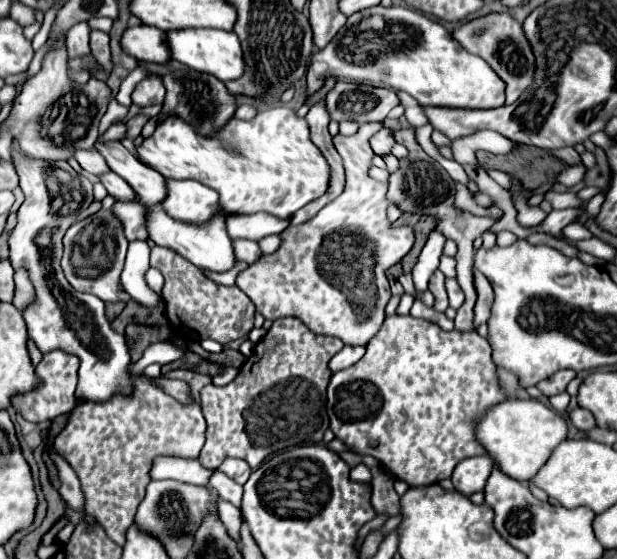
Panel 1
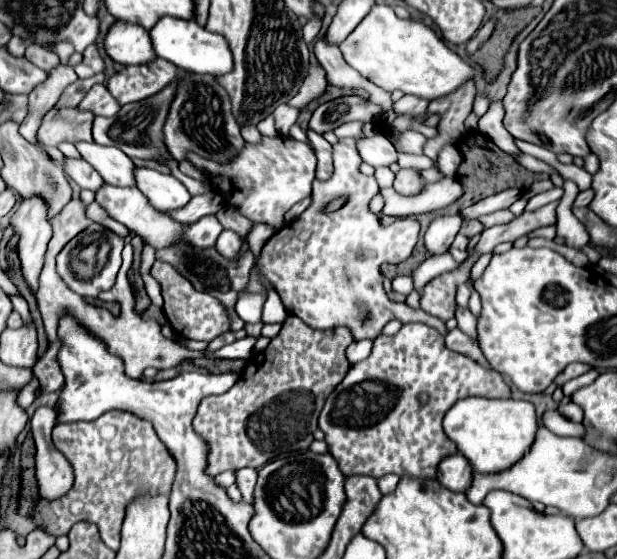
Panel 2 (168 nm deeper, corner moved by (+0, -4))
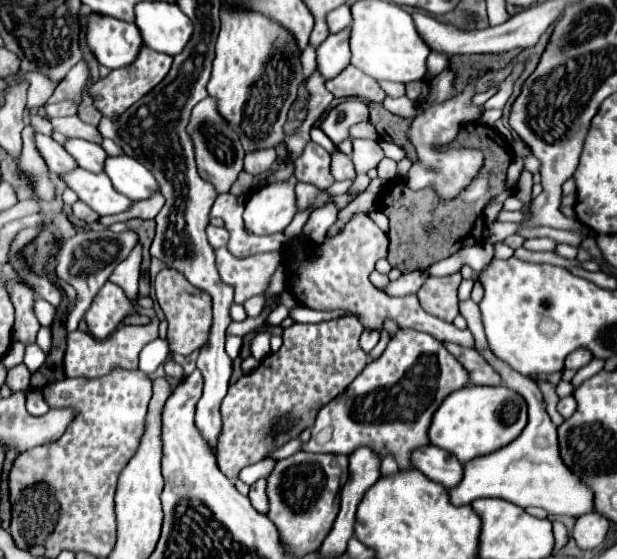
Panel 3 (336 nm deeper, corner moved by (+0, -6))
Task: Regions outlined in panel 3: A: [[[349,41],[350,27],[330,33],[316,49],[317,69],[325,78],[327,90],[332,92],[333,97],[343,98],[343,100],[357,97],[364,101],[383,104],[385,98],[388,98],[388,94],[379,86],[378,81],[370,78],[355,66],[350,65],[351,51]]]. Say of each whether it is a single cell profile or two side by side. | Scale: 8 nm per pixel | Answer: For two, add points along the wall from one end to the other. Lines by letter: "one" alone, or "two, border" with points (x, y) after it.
A: two, border (349, 65), (333, 78), (326, 81)

